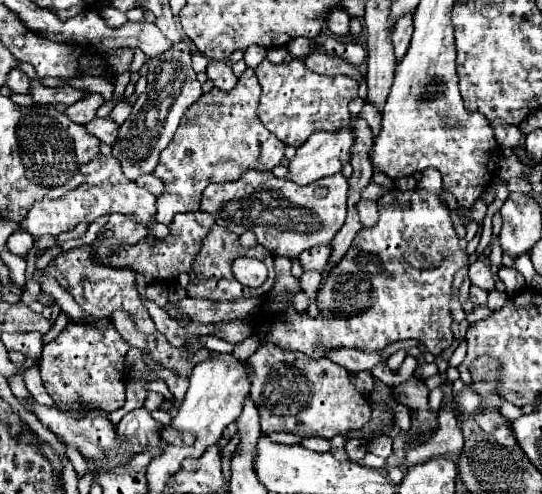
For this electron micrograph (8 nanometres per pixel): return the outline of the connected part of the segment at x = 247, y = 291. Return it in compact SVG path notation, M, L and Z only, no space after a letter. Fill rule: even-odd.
M212 226L212 230L208 232L208 236L202 242L202 250L194 260L194 266L190 270L190 284L186 288L186 292L190 292L192 298L204 298L204 300L240 300L240 298L250 298L250 296L266 296L276 282L276 272L274 272L274 258L270 254L270 250L264 250L264 246L254 246L254 248L244 248L238 242L238 236L222 226ZM240 256L250 256L256 260L262 260L268 266L268 280L260 286L260 288L246 288L244 284L238 284L234 274L232 274L232 262Z

